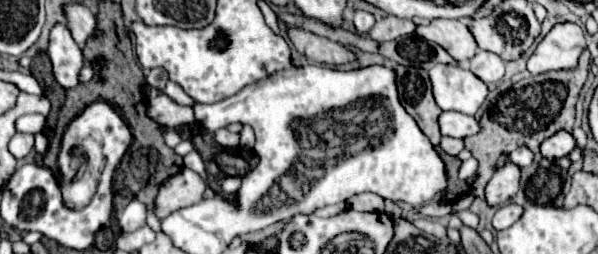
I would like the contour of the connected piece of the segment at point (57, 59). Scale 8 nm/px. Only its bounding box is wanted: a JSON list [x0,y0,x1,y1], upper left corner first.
[48,22,84,90]

